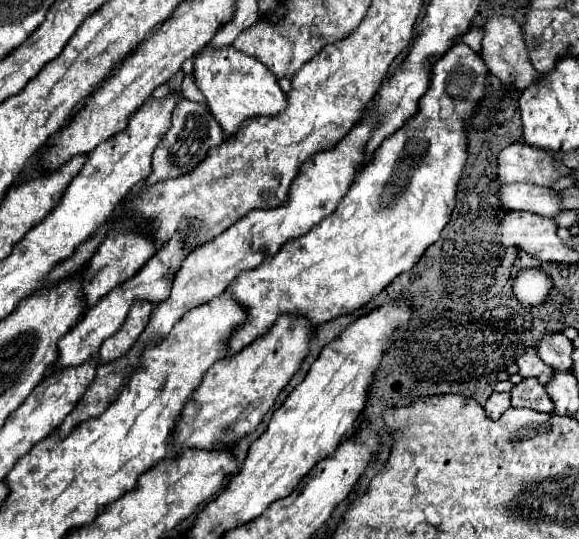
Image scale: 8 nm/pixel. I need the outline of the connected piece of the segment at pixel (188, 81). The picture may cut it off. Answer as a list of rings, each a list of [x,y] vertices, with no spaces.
[[[192,75],[185,76],[182,82],[181,91],[185,99],[202,103],[207,108],[205,97],[196,86],[195,79]]]

